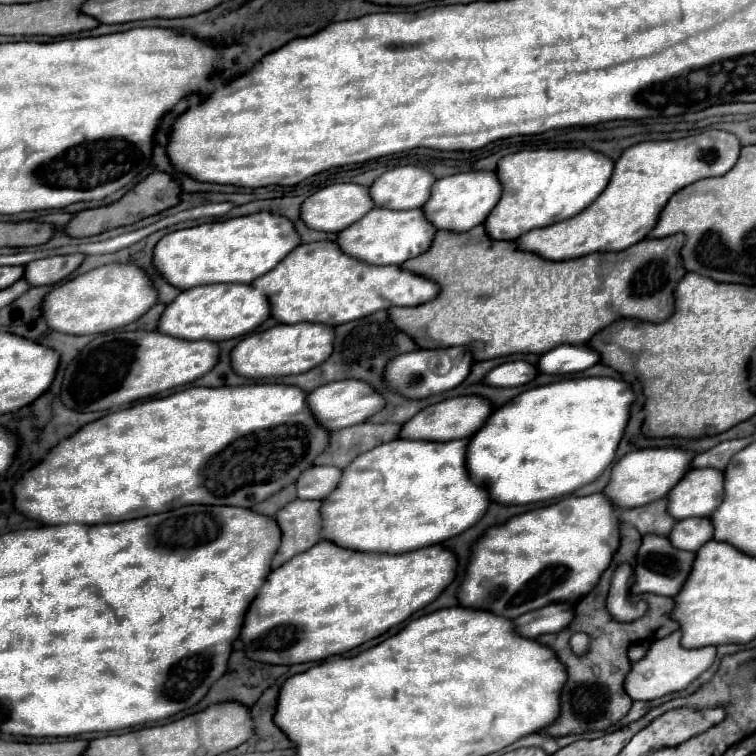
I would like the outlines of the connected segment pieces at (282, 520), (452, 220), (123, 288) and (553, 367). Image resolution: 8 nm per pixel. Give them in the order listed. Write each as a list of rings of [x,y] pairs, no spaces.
[[[293,500],[273,516],[281,530],[281,544],[271,570],[275,570],[279,562],[285,564],[295,554],[309,550],[315,542],[319,542],[319,508],[321,502],[315,500]]]
[[[461,172],[447,178],[437,180],[431,186],[431,196],[423,204],[425,218],[439,230],[451,232],[467,232],[477,224],[483,224],[487,214],[493,210],[501,194],[501,186],[497,182],[495,172]]]
[[[107,264],[107,266],[89,270],[85,274],[75,276],[73,280],[67,280],[67,282],[55,286],[41,302],[41,316],[51,330],[61,332],[61,334],[73,334],[73,336],[101,334],[101,332],[123,328],[131,322],[135,322],[155,304],[155,298],[157,298],[155,288],[151,286],[151,280],[143,270],[139,270],[133,264]]]
[[[559,346],[545,352],[537,366],[541,374],[575,374],[599,362],[599,354],[587,346]]]

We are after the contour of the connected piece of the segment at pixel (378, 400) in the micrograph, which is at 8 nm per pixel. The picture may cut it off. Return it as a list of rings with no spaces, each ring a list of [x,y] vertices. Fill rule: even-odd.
[[[361,380],[331,382],[331,384],[319,386],[307,394],[307,408],[309,408],[311,416],[315,418],[315,422],[319,422],[319,426],[323,426],[329,432],[365,422],[369,416],[379,412],[383,408],[383,404],[385,404],[383,396],[377,394],[367,382],[361,382]]]

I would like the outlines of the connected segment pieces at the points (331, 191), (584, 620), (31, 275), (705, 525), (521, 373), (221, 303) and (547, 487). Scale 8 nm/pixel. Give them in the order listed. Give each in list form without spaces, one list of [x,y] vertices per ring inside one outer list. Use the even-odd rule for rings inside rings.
[[[333,184],[317,190],[301,204],[301,220],[313,230],[341,232],[371,208],[367,186]]]
[[[609,566],[603,572],[597,588],[591,590],[591,594],[583,596],[575,604],[575,618],[567,628],[563,628],[561,632],[543,634],[537,638],[537,642],[541,642],[543,646],[547,646],[555,652],[555,656],[561,660],[561,664],[567,670],[567,682],[561,688],[561,696],[559,696],[559,702],[561,702],[559,718],[553,724],[545,726],[539,734],[567,736],[567,734],[583,734],[583,732],[591,732],[591,730],[603,732],[609,726],[617,724],[629,712],[629,708],[633,704],[633,700],[623,690],[623,680],[625,680],[627,672],[631,670],[631,660],[627,658],[629,646],[637,644],[637,642],[653,642],[653,640],[665,638],[667,634],[671,634],[679,628],[679,624],[669,616],[673,610],[673,598],[663,598],[663,596],[655,596],[655,594],[645,594],[649,612],[643,618],[639,618],[635,622],[615,622],[605,608],[611,574],[613,574],[613,566]],[[577,632],[585,632],[591,640],[589,650],[583,656],[573,654],[573,650],[569,646],[569,638]]]
[[[69,254],[69,256],[51,256],[33,260],[25,266],[23,278],[31,282],[31,286],[53,286],[67,278],[83,260],[83,254]]]
[[[709,518],[679,520],[667,538],[671,538],[671,544],[679,546],[679,550],[695,552],[713,538],[713,524]]]
[[[517,360],[517,362],[505,362],[497,368],[493,368],[485,378],[483,384],[487,386],[497,386],[497,388],[515,388],[515,386],[523,386],[529,380],[533,380],[537,376],[537,368]]]
[[[207,284],[183,290],[159,318],[157,332],[181,340],[221,342],[251,334],[269,318],[267,296],[249,284]]]
[[[573,378],[521,392],[499,406],[491,418],[469,438],[465,466],[479,486],[485,486],[491,500],[503,506],[537,504],[563,498],[593,482],[613,462],[633,402],[631,386],[615,378]]]

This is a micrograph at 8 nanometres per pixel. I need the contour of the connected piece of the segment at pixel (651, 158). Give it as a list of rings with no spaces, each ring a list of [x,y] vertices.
[[[707,130],[683,140],[635,144],[615,160],[607,188],[591,206],[559,224],[535,228],[519,236],[515,242],[519,242],[523,250],[531,250],[531,254],[551,260],[581,258],[591,252],[621,252],[651,232],[663,210],[663,202],[667,202],[677,190],[697,180],[729,172],[735,166],[739,152],[741,144],[737,136],[723,130]]]

